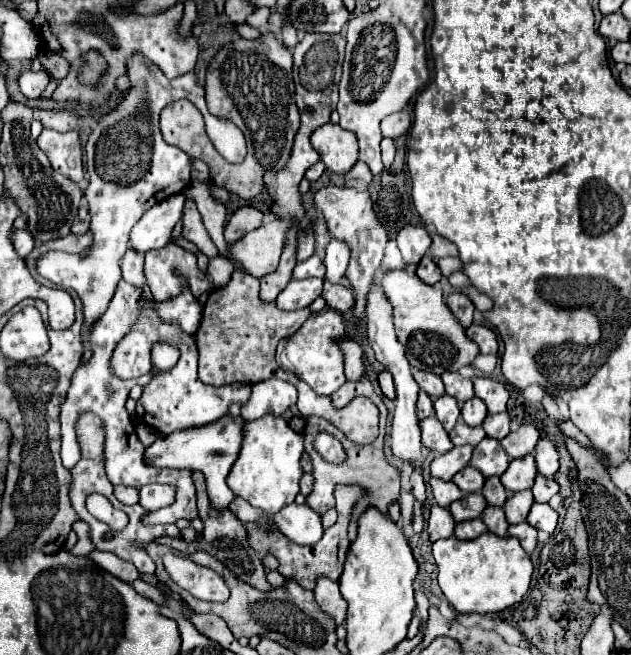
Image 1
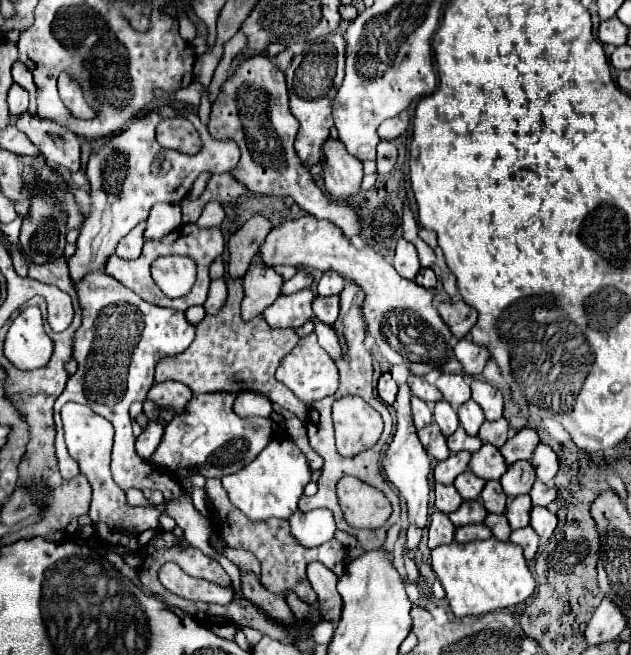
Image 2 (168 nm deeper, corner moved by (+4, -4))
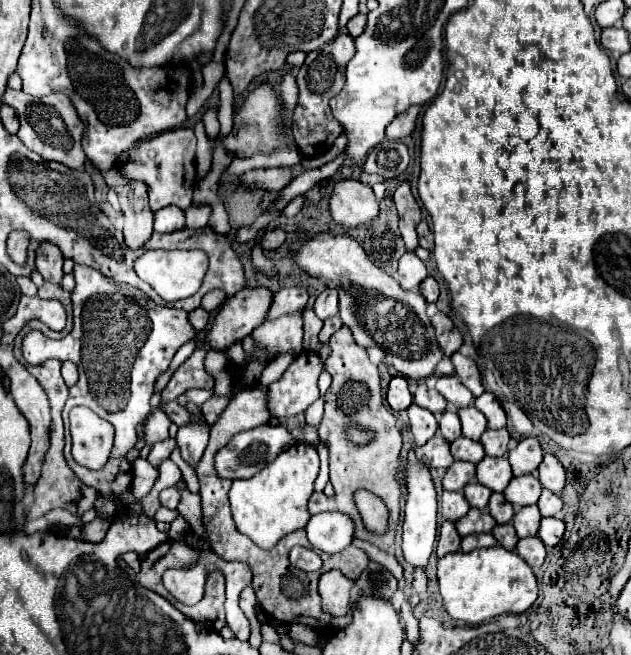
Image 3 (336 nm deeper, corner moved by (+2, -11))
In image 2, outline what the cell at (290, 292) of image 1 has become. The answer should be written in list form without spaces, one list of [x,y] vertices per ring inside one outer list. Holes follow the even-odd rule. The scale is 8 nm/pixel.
[[[301,289],[291,295],[279,295],[279,299],[263,311],[263,317],[271,327],[301,327],[313,315],[313,299],[315,295],[311,289]]]

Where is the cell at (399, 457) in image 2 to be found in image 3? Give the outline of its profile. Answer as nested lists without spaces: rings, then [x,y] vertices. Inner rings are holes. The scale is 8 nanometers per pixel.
[[[407,464],[405,472],[405,486],[407,486],[407,504],[405,504],[405,518],[403,518],[403,558],[411,566],[427,566],[427,560],[433,552],[435,536],[437,536],[437,494],[427,468],[417,468],[415,464]]]

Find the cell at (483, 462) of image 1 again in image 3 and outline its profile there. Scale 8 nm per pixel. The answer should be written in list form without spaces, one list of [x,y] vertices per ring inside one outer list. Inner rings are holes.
[[[485,456],[479,464],[477,464],[477,480],[491,488],[493,492],[503,492],[507,488],[507,484],[511,482],[513,474],[511,474],[511,464],[507,458],[491,458]]]

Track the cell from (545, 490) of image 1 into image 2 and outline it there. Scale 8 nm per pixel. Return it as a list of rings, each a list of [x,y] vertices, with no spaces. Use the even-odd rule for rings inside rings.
[[[535,481],[533,483],[533,489],[531,489],[531,499],[533,499],[533,505],[549,505],[555,497],[557,497],[557,489],[551,485],[551,483],[541,483],[541,481]]]

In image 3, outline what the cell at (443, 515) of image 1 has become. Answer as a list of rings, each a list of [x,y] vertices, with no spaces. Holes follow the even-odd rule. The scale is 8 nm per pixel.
[[[443,522],[441,530],[439,530],[439,542],[437,542],[437,558],[443,558],[449,552],[459,552],[461,544],[461,536],[455,530],[453,522]]]

